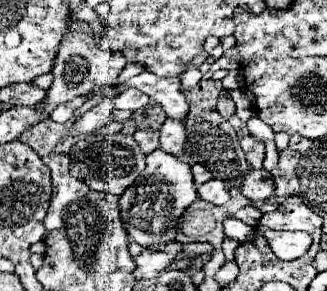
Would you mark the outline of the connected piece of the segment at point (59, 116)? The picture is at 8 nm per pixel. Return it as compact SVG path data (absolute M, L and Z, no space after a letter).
M75 97L73 101L67 101L65 105L59 105L57 109L53 109L53 113L49 115L55 123L67 123L71 117L73 117L73 111L81 105L81 103L85 103L87 101L87 97Z

